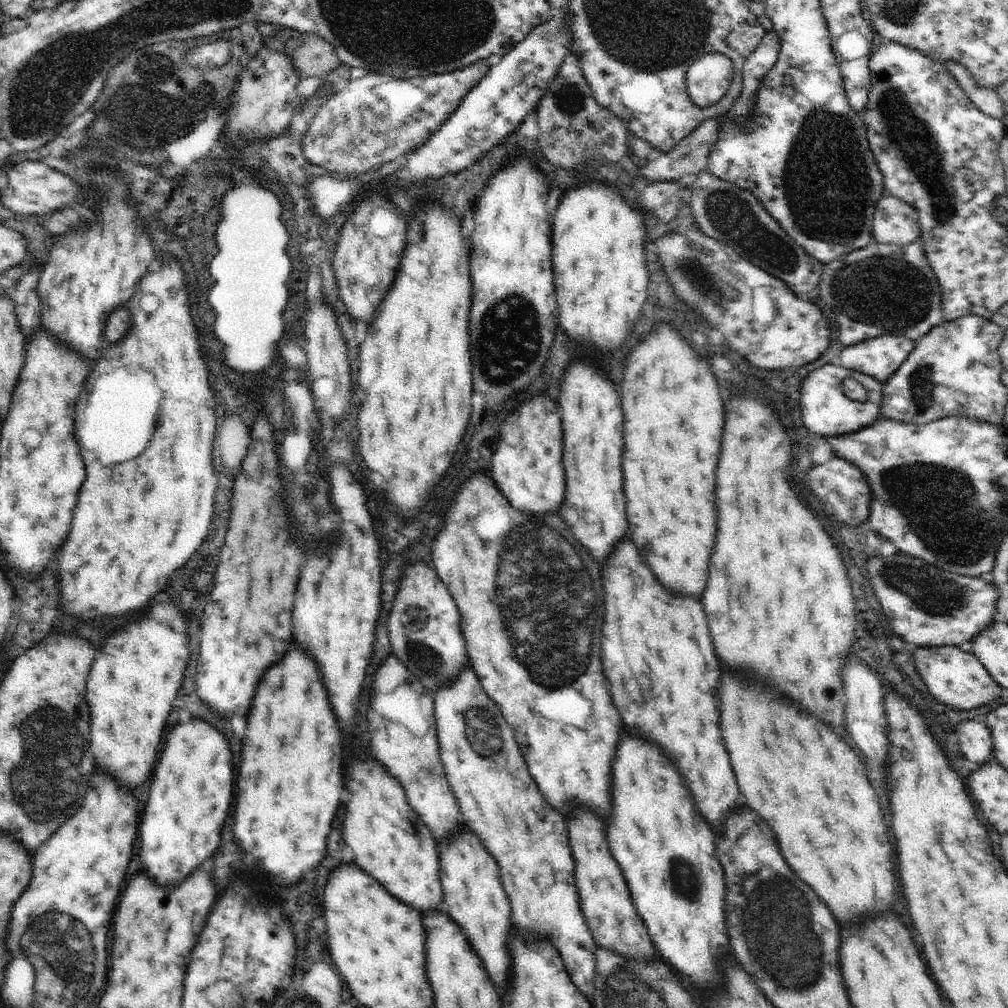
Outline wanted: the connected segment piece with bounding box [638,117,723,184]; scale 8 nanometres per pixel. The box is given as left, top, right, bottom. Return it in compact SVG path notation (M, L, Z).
M722 117L705 120L671 151L656 151L649 157L649 164L638 171L656 184L657 180L678 181L684 175L708 170L709 155L717 145L722 120Z

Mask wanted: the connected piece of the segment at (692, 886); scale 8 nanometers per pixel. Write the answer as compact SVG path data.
M624 730L624 738L618 742L612 776L612 814L606 820L606 832L610 852L618 860L628 880L634 908L646 922L654 946L676 972L680 972L694 986L700 988L714 984L720 978L716 970L716 960L724 954L728 946L724 914L726 884L724 870L714 850L714 830L702 818L694 796L686 788L684 778L678 774L674 762L658 744L654 746L646 738L636 738L632 732Z

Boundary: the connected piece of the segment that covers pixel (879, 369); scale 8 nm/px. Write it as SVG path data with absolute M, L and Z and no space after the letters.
M884 335L846 347L838 364L885 383L913 351L915 341Z

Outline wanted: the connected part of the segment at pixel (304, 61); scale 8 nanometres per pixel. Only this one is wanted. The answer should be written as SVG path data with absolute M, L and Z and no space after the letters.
M303 33L300 49L288 52L300 78L318 76L324 78L332 69L341 65L341 60L331 44L320 35Z

